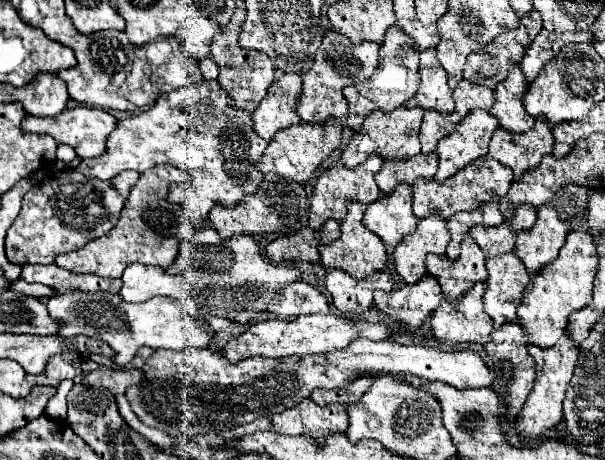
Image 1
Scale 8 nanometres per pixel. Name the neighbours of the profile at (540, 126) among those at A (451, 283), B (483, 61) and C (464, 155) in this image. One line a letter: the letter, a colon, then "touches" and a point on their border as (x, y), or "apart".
A: apart
B: apart
C: touches (490, 138)

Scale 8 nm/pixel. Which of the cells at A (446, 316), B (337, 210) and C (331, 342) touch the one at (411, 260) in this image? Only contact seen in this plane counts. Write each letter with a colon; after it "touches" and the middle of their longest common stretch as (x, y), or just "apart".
A: apart
B: apart
C: apart

